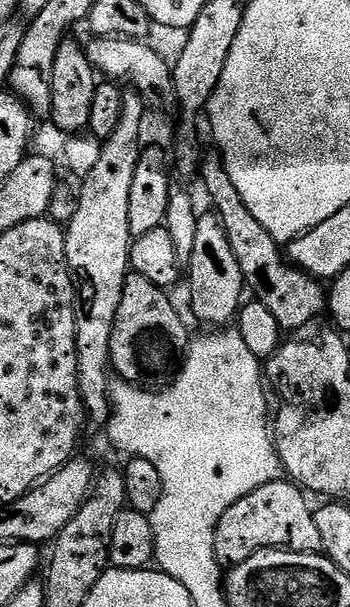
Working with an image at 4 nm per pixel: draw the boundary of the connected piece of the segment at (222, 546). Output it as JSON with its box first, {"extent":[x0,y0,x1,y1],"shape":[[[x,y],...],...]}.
{"extent":[215,479,323,567],"shape":[[[280,479],[265,483],[265,487],[257,487],[249,495],[245,495],[221,519],[215,528],[215,555],[220,562],[234,567],[245,563],[257,551],[262,549],[292,549],[295,553],[318,553],[323,548],[321,531],[317,531],[317,523],[313,512],[313,505],[307,502],[308,494],[295,481],[291,479]]]}

